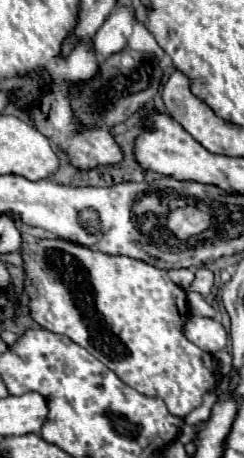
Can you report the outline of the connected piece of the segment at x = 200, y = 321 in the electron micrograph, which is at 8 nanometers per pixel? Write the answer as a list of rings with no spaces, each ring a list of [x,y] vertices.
[[[190,317],[184,325],[184,335],[194,345],[202,347],[202,351],[210,351],[212,355],[226,349],[228,343],[228,335],[224,327],[218,321],[204,317]]]

